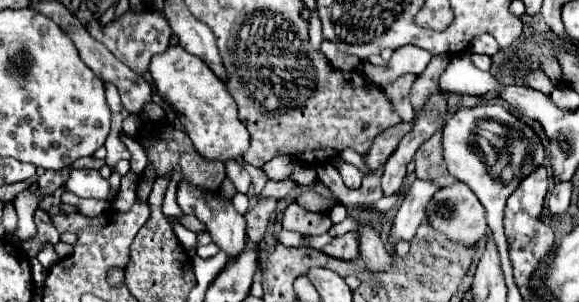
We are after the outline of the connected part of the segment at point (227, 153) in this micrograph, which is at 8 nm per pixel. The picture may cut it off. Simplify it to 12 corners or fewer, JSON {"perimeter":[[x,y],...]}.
{"perimeter":[[179,45],[155,91],[205,161],[239,161],[249,131],[225,83]]}

